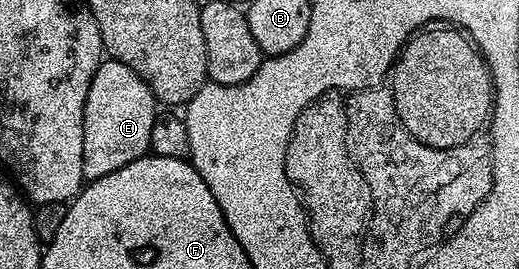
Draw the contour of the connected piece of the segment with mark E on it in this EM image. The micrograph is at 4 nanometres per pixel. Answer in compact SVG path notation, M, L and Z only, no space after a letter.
M116 60L102 61L91 80L83 116L83 176L85 179L111 176L111 172L119 172L119 168L127 168L127 164L146 157L150 153L151 124L155 124L158 113L159 103L156 96L136 72L127 68L127 64Z

